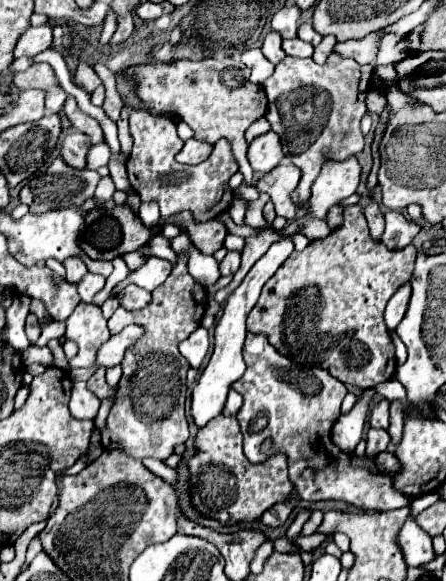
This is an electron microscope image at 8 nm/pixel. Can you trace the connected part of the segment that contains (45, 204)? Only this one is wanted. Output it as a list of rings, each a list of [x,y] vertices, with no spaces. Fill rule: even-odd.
[[[60,157],[54,159],[50,163],[50,167],[46,169],[44,175],[28,181],[22,191],[20,191],[20,201],[26,203],[30,207],[30,213],[32,215],[42,215],[46,211],[52,211],[52,207],[68,207],[68,205],[74,205],[74,207],[82,207],[84,201],[88,201],[92,195],[94,195],[94,189],[100,181],[100,175],[96,171],[90,171],[90,169],[74,169],[74,167],[68,167]]]

